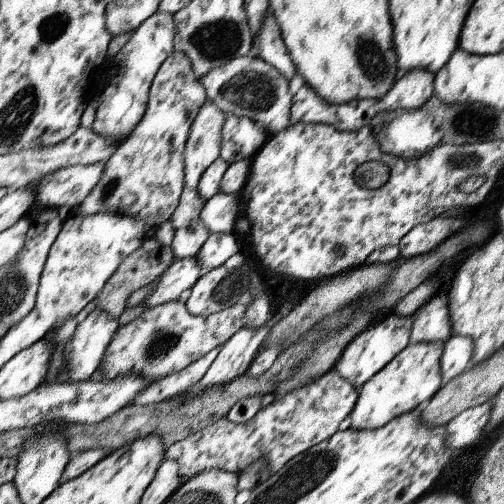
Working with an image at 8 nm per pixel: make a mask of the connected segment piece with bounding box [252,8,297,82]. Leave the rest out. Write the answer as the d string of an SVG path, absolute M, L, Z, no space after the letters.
M270 8L264 15L263 27L253 38L252 55L277 68L290 82L297 73L295 64L281 37L281 30Z

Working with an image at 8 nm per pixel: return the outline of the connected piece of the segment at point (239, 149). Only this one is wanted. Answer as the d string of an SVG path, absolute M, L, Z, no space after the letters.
M227 115L222 138L221 157L231 165L239 160L252 160L269 135L264 126L248 117Z

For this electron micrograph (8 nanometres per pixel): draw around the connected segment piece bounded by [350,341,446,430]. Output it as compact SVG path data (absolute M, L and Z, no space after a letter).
M446 342L409 343L360 388L351 412L351 427L356 430L377 429L406 411L428 402L443 386L440 359Z

